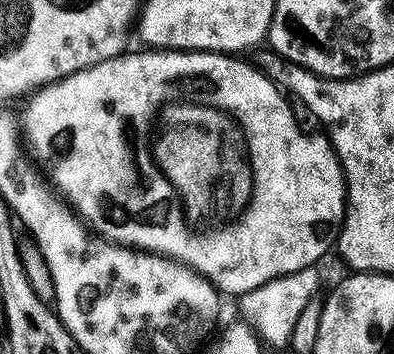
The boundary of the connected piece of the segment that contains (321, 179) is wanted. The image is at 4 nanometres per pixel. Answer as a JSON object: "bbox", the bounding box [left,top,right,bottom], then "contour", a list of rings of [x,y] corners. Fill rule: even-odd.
{"bbox":[30,49,346,296],"contour":[[[157,49],[143,50],[143,55],[130,55],[131,53],[123,53],[116,59],[109,59],[100,65],[90,67],[86,71],[81,71],[75,75],[69,75],[66,79],[60,80],[58,83],[52,83],[49,87],[42,88],[42,99],[38,99],[38,107],[34,107],[34,115],[30,115],[30,119],[38,119],[38,127],[42,127],[42,131],[50,131],[50,139],[74,139],[74,147],[70,147],[70,159],[62,159],[62,163],[58,163],[58,167],[52,173],[53,186],[66,187],[66,191],[70,191],[70,195],[65,199],[75,212],[86,211],[86,215],[90,215],[90,219],[96,219],[96,233],[103,238],[112,241],[126,241],[129,236],[134,236],[138,229],[138,223],[142,226],[142,235],[146,238],[147,248],[156,249],[157,254],[162,257],[169,257],[173,262],[179,265],[185,265],[187,268],[193,269],[203,279],[207,279],[209,283],[214,284],[223,296],[226,295],[242,295],[249,296],[251,291],[260,289],[264,285],[275,281],[285,280],[287,277],[293,277],[309,272],[309,267],[314,267],[329,251],[335,246],[336,240],[342,230],[343,223],[346,222],[346,177],[342,173],[342,164],[338,161],[338,155],[334,151],[334,145],[329,138],[309,139],[302,132],[302,127],[298,124],[298,119],[294,116],[294,111],[290,108],[291,100],[287,98],[281,87],[273,83],[272,80],[263,73],[257,66],[249,67],[246,63],[241,63],[241,58],[231,57],[228,55],[220,55],[217,53],[187,53],[184,51],[160,51]],[[166,95],[194,95],[194,99],[206,99],[206,103],[222,103],[230,111],[236,113],[236,117],[228,115],[228,113],[220,113],[218,119],[226,117],[226,127],[228,127],[228,139],[236,139],[236,133],[230,127],[230,123],[240,129],[240,137],[246,137],[244,140],[244,163],[250,163],[254,173],[240,173],[240,177],[214,177],[224,163],[218,157],[218,143],[220,143],[220,135],[216,133],[208,133],[206,125],[198,125],[198,123],[190,123],[186,127],[186,131],[178,131],[166,137],[166,133],[160,129],[160,125],[150,117],[144,119],[144,123],[128,123],[126,119],[130,119],[130,115],[142,115],[142,111],[150,111],[150,107],[154,107],[154,103],[158,103],[158,99],[166,99]],[[153,167],[158,167],[158,171],[174,186],[176,194],[182,198],[182,207],[186,210],[186,215],[194,223],[230,223],[233,219],[238,219],[246,211],[246,206],[250,203],[250,198],[254,195],[254,208],[250,211],[250,219],[242,220],[238,227],[234,227],[231,231],[222,231],[215,239],[209,239],[208,236],[202,235],[199,239],[190,239],[188,232],[180,227],[177,217],[172,211],[170,201],[166,195],[166,189],[163,183],[158,180],[156,174],[150,172]]]}

